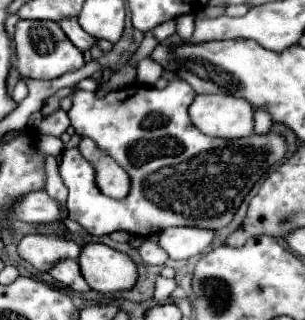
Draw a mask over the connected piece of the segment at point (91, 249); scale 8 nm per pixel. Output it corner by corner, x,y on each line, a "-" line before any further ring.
86,243
80,251
78,263
84,279
98,293
132,289
138,277
134,261
104,243

